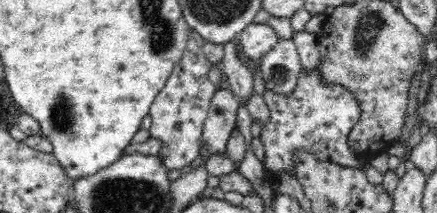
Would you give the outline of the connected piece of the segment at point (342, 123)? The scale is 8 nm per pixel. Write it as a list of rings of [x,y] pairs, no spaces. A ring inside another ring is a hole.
[[[319,67],[302,70],[291,92],[279,93],[275,89],[266,89],[262,95],[270,115],[260,133],[265,150],[260,161],[264,177],[270,184],[279,176],[296,178],[293,156],[297,152],[308,152],[323,162],[344,167],[365,169],[369,165],[369,160],[357,155],[349,145],[349,134],[362,114],[357,95],[339,83],[323,80]]]

